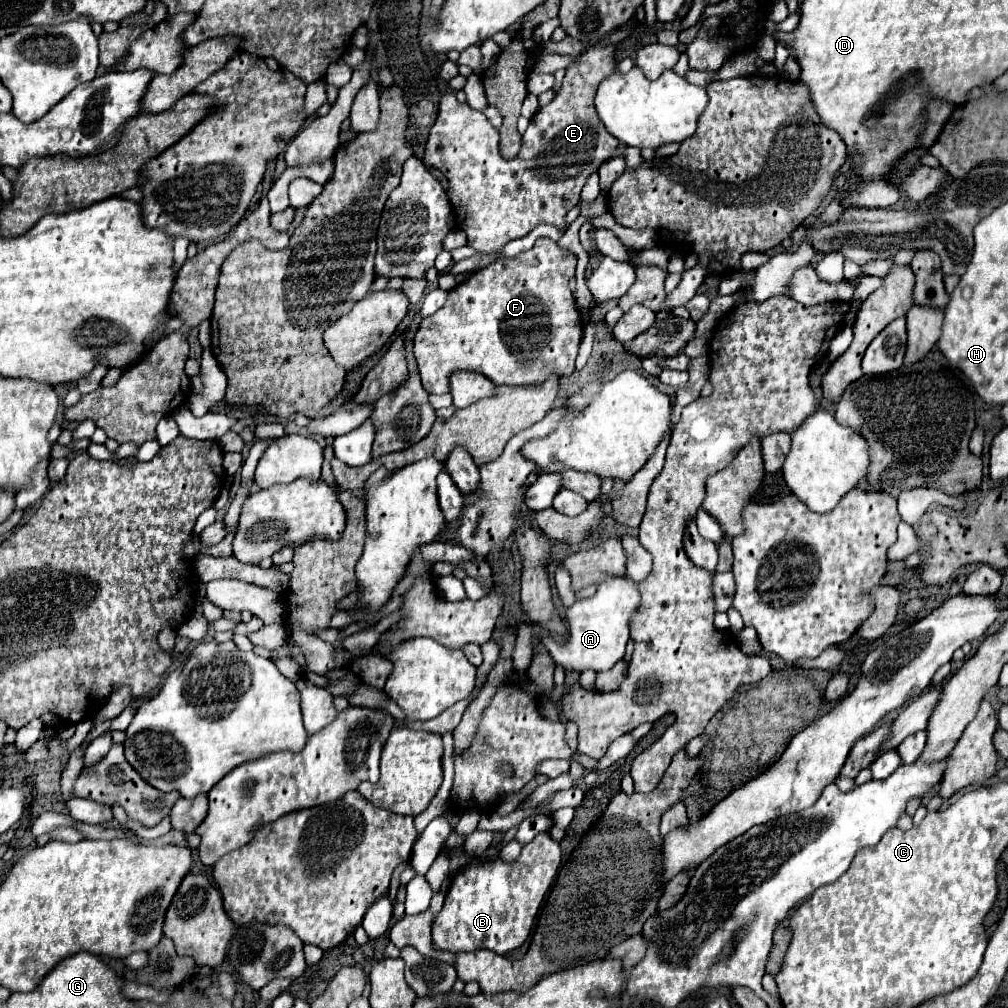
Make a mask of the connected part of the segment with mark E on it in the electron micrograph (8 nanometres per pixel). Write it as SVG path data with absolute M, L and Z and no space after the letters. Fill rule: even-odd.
M613 47L589 49L579 61L571 63L559 93L547 107L535 113L523 133L519 157L511 161L499 155L499 131L481 111L459 103L453 93L441 97L423 163L447 177L455 227L467 233L469 245L475 251L495 251L513 239L525 237L541 223L563 225L567 211L579 203L579 193L587 177L619 149L619 141L597 119L593 107L601 79L613 71Z

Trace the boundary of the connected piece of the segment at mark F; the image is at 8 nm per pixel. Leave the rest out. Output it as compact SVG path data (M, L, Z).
M541 237L529 251L515 259L497 259L453 287L445 305L421 323L413 339L415 359L425 391L447 393L447 377L457 369L481 373L495 385L533 385L553 373L571 375L575 371L575 357L583 333L583 323L579 325L579 313L569 289L575 269L577 257L573 253L567 253L549 237Z

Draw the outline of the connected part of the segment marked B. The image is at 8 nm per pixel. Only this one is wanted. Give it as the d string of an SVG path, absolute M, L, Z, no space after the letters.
M539 833L527 843L517 863L475 859L451 877L445 905L433 921L433 945L453 953L489 949L499 955L521 947L533 929L537 911L554 884L560 866L561 847L549 833Z

